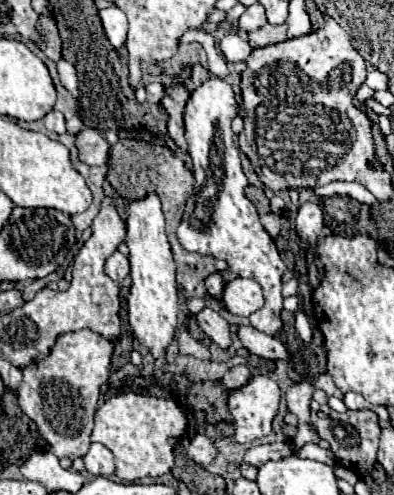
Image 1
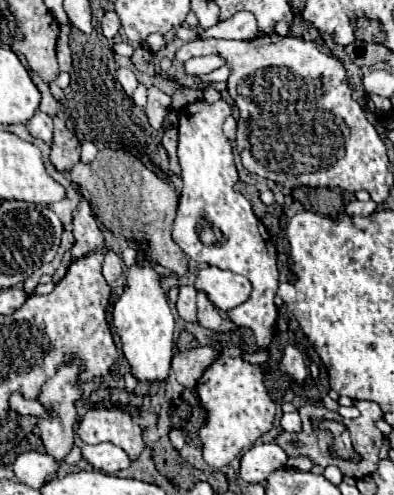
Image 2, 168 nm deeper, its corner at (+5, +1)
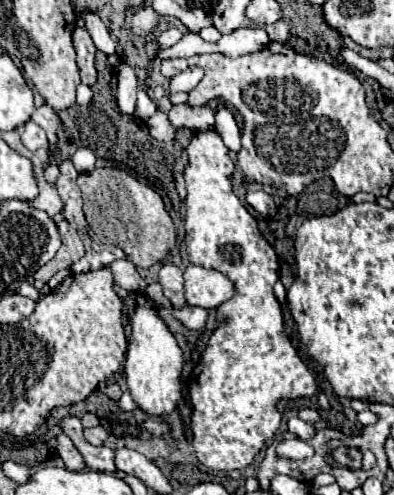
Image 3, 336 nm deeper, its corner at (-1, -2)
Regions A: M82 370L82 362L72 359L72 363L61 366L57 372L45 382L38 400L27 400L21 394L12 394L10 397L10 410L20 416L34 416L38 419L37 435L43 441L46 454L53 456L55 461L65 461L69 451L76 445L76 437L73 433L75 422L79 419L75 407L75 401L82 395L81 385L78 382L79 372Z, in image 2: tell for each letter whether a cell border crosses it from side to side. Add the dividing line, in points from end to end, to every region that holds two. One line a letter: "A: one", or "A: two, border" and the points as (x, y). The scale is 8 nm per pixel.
A: two, border (37, 401), (40, 401), (52, 414), (49, 418), (38, 419)

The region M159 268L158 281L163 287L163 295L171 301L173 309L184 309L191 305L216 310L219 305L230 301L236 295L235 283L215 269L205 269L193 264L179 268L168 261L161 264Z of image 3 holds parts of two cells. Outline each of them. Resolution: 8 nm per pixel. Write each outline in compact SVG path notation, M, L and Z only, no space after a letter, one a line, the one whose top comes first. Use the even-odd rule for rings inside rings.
M168 261L160 265L158 281L163 287L163 295L171 301L174 308L188 307L183 267L179 268Z
M189 264L183 270L188 305L216 310L236 295L235 283L215 269Z

